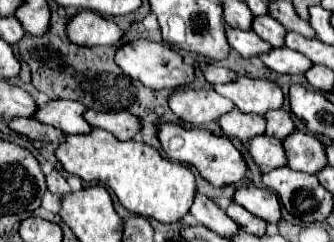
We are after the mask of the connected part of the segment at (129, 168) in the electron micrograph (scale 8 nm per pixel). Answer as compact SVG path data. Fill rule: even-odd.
M94 128L88 136L68 134L66 142L56 146L56 158L68 174L106 184L128 212L144 218L154 218L164 224L180 222L194 202L196 178L192 170L180 162L162 158L158 150L144 142L122 142L110 132Z

